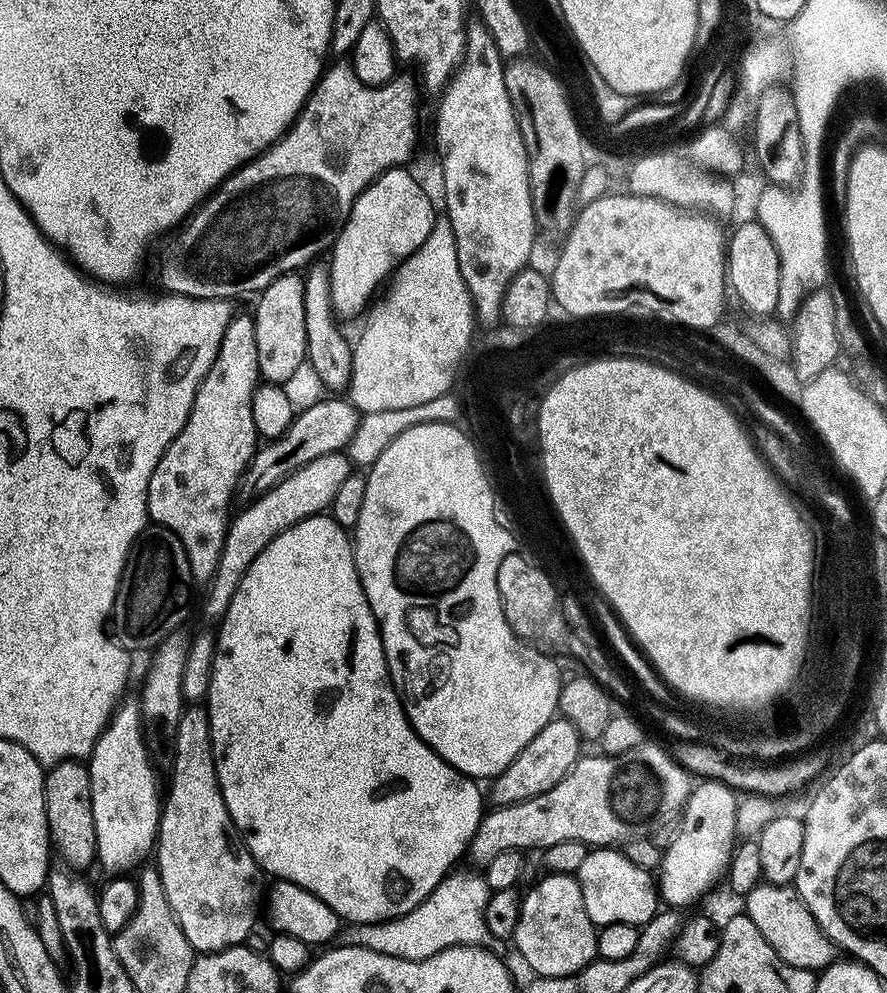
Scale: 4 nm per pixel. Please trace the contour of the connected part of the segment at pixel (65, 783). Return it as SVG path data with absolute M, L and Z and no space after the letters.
M64 760L61 764L51 765L44 773L44 809L48 823L48 835L54 845L54 852L61 856L63 863L73 870L84 870L97 863L96 843L98 834L94 834L94 806L90 794L90 774L87 763L79 760Z

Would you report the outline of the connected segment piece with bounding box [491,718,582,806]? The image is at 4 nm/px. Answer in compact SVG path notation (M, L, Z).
M553 718L552 721L512 759L510 766L506 766L506 770L491 781L493 800L491 800L491 803L496 806L502 804L517 804L523 800L534 798L546 790L550 790L572 769L576 761L580 759L582 755L580 744L582 745L582 737L577 734L574 730L574 726L568 720Z

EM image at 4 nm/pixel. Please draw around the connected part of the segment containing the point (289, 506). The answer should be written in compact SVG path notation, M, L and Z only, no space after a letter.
M331 452L322 454L322 458L314 458L314 462L306 462L306 466L294 470L269 492L262 493L258 499L244 506L240 513L239 511L235 513L234 519L228 525L216 576L206 590L208 592L208 597L204 600L206 615L223 617L224 611L230 606L230 598L234 598L240 585L241 569L249 568L254 558L258 558L261 550L270 546L270 542L278 538L278 534L290 530L290 526L306 518L319 516L325 510L331 509L334 494L338 494L342 482L346 482L346 478L354 472L351 462L346 457L344 452Z

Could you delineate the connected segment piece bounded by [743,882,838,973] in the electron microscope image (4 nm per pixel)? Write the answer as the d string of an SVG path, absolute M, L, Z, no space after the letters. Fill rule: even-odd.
M761 882L743 901L743 911L758 926L762 938L770 942L781 965L789 969L808 968L819 973L837 959L838 949L823 932L810 910L796 893L795 887Z

